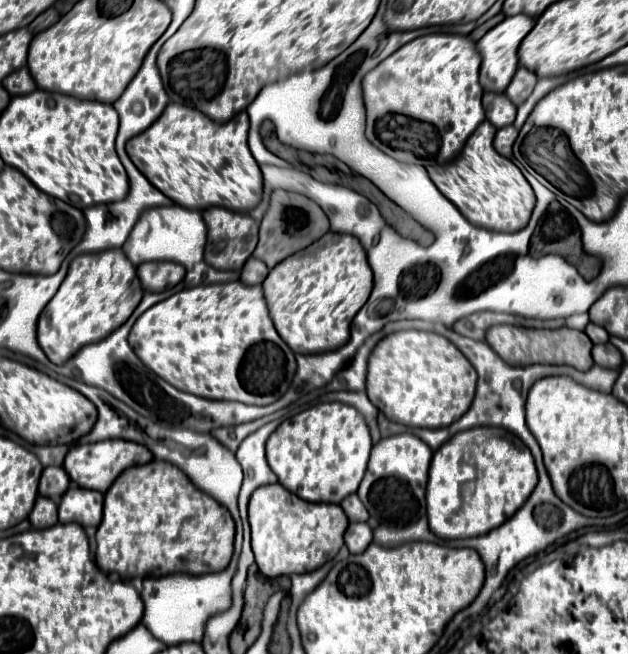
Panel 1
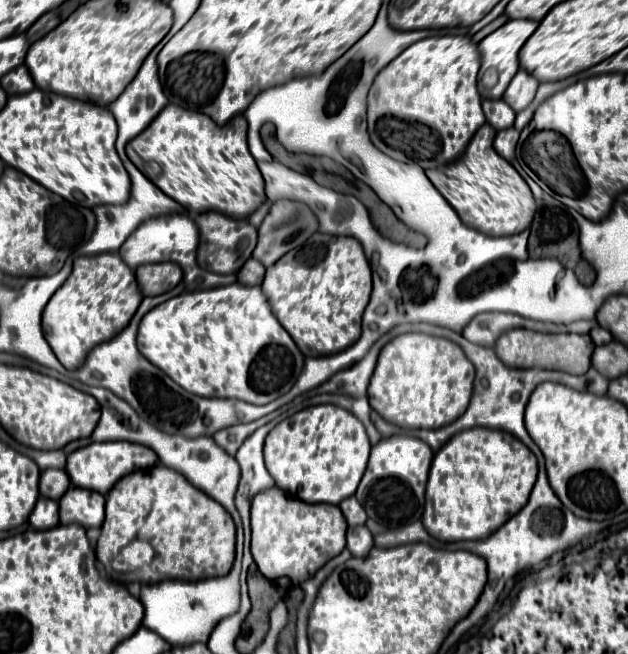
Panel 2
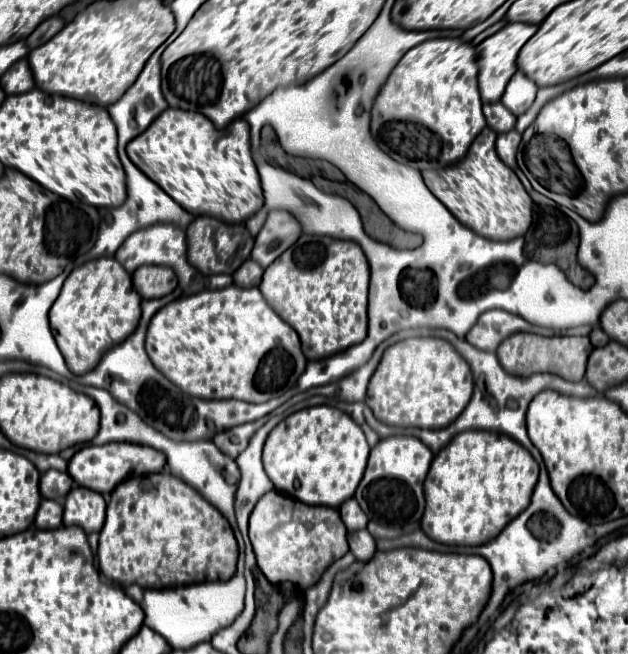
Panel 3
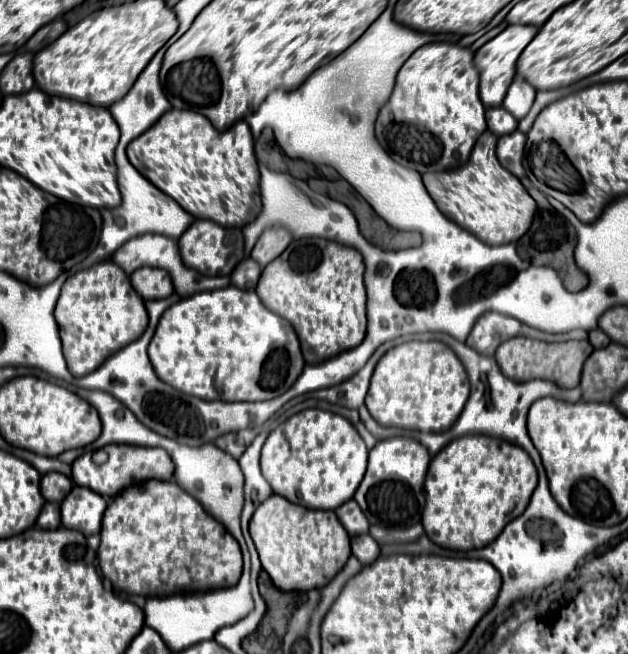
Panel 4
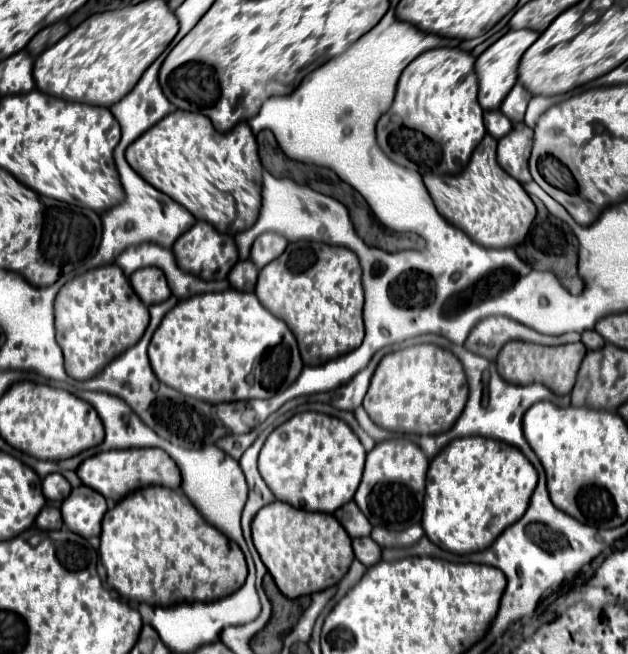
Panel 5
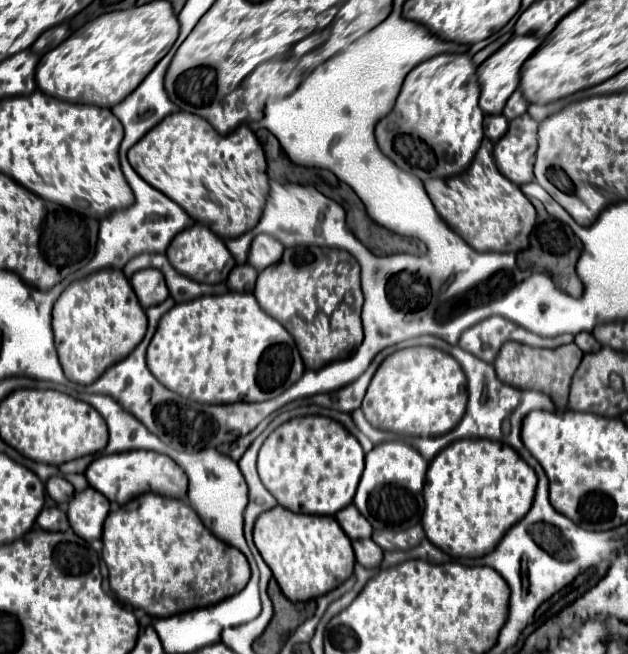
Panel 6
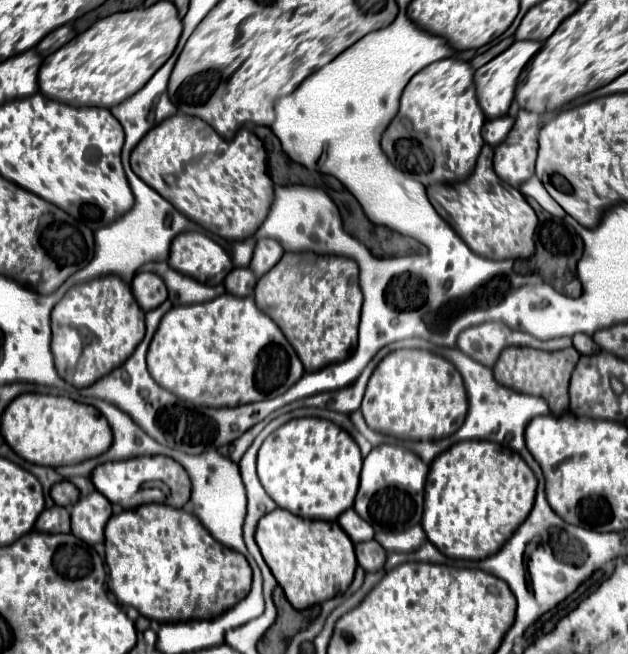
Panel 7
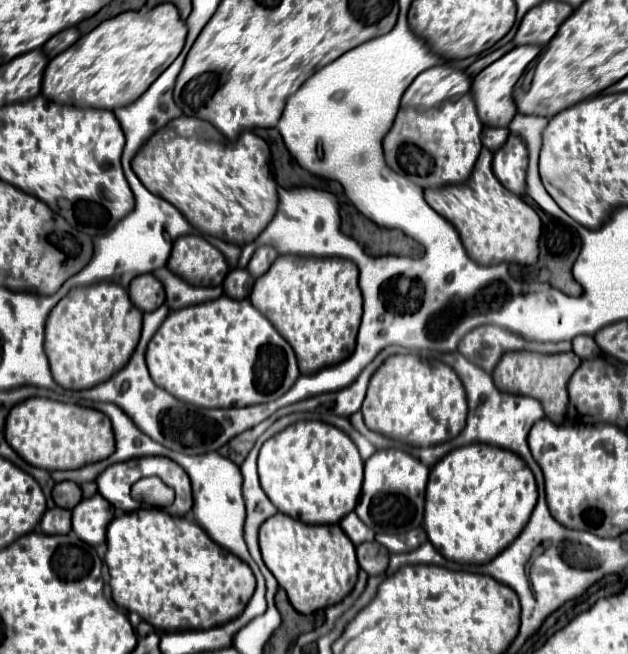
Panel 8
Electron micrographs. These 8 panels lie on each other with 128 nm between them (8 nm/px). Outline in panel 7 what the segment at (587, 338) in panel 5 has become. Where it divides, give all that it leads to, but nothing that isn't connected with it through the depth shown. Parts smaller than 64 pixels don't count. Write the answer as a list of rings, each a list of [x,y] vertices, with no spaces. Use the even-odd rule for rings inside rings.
[[[576,334],[574,336],[574,348],[580,352],[580,354],[596,354],[598,352],[598,346],[594,344],[594,340],[586,334]]]

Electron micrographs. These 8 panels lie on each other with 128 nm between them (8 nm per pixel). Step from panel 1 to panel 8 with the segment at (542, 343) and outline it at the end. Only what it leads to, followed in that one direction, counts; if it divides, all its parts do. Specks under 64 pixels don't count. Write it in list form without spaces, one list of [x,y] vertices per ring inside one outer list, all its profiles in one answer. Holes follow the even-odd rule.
[[[508,352],[500,358],[498,366],[492,372],[494,384],[500,392],[510,392],[510,394],[522,394],[536,398],[544,412],[546,418],[552,420],[554,424],[562,424],[566,416],[566,406],[568,406],[568,392],[566,384],[574,370],[580,366],[580,358],[574,352],[564,352],[564,354],[534,354],[534,352]]]

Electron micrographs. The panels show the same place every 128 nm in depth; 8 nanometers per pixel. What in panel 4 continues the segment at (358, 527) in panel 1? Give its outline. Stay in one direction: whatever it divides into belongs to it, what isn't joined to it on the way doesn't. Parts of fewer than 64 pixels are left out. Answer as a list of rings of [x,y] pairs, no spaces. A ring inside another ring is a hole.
[[[362,534],[362,536],[352,536],[352,554],[364,564],[372,564],[378,556],[380,556],[380,546],[376,544],[376,540],[370,534]]]

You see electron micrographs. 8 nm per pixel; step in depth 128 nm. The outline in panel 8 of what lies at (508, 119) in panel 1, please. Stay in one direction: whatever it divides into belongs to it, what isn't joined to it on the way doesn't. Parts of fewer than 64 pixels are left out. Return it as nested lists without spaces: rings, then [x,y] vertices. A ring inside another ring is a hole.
[[[484,128],[482,130],[482,144],[488,148],[488,150],[492,150],[492,152],[496,152],[504,142],[506,142],[506,138],[508,138],[508,128]]]

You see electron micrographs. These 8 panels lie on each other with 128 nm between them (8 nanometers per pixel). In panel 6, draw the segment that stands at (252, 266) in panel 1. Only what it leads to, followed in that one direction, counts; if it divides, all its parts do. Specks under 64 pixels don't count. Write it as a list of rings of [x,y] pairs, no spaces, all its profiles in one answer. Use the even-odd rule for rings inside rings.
[[[240,264],[240,266],[232,268],[226,284],[234,292],[252,292],[256,278],[258,278],[258,272],[254,268],[250,268],[250,264]]]

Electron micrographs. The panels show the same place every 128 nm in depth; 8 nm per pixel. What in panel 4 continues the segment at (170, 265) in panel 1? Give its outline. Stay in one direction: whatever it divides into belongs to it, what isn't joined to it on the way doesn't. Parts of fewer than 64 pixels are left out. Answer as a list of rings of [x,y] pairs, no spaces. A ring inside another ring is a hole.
[[[138,268],[132,272],[130,282],[138,296],[144,300],[160,300],[168,298],[174,292],[170,276],[162,268]]]

